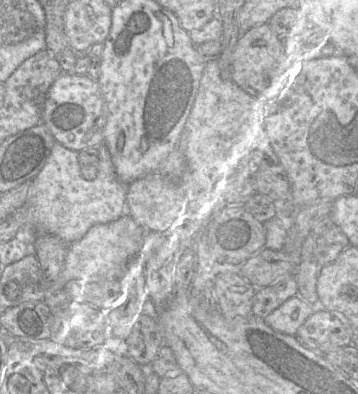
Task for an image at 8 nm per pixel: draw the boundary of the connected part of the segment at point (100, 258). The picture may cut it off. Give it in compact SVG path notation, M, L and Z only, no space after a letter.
M124 214L120 218L118 218L117 220L109 222L109 223L101 223L101 224L93 225L80 240L75 241L75 242L68 245L64 269L55 281L50 282L51 289L63 289L64 286L70 280L87 281L87 282L100 281L100 280L112 280L112 279L119 280L120 277L126 271L126 269L127 269L128 265L130 264L130 262L132 261L132 259L134 259L134 257L142 251L142 247L143 247L144 241L145 241L145 236L148 234L148 232L156 232L156 231L146 231L145 228L138 225L129 214Z

